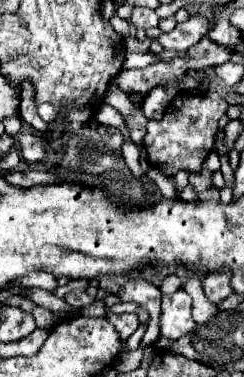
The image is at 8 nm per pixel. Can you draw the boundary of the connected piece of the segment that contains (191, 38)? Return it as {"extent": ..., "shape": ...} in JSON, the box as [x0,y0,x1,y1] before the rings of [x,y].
{"extent":[158,16,210,52],"shape":[[[190,16],[186,22],[178,24],[172,32],[160,34],[158,42],[164,50],[176,50],[186,52],[190,46],[198,44],[206,34],[210,32],[210,20],[206,16]]]}

